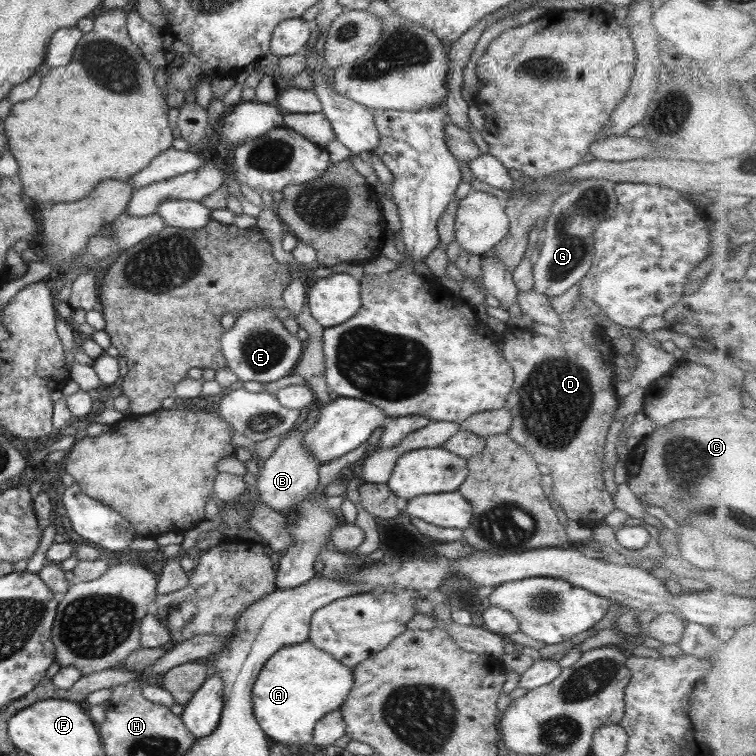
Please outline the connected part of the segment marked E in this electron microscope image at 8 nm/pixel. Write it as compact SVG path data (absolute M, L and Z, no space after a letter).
M269 304L255 306L241 312L234 326L220 338L220 348L230 368L238 377L238 385L248 381L271 383L288 376L302 357L302 342L291 335L276 318Z

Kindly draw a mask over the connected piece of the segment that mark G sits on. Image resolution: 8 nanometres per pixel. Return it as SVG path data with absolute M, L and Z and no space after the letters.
M604 179L576 181L570 191L558 197L547 216L543 243L536 263L532 267L533 290L547 296L562 296L588 274L595 255L594 231L617 211L615 183Z

